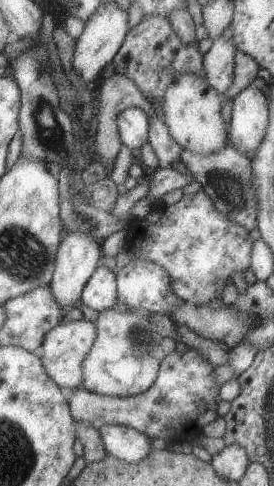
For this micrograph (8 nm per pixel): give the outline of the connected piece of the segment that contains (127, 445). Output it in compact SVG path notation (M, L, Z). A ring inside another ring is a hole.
M103 425L99 432L108 456L128 463L140 463L154 450L150 437L130 426Z

